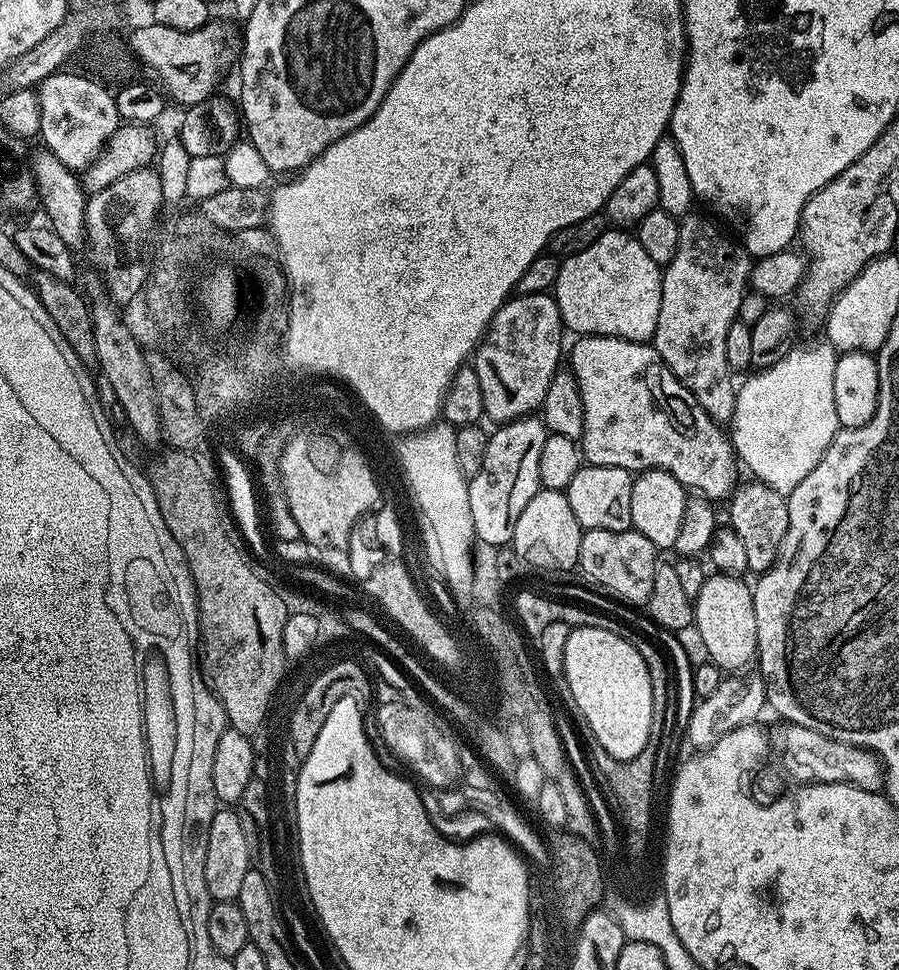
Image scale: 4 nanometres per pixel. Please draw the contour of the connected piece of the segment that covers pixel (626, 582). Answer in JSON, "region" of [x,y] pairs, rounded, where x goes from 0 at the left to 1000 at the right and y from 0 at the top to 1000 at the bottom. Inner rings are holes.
{"region":[[[653,545],[647,555],[647,563],[643,565],[643,586],[650,589],[654,598],[660,598],[677,615],[699,625],[720,624],[723,612],[727,608],[727,594],[732,580],[732,566],[723,555],[713,548],[700,546]]]}

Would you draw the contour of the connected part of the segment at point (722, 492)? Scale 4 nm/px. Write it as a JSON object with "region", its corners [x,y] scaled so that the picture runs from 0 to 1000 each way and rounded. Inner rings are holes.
{"region":[[[645,346],[642,352],[642,355],[636,359],[634,382],[641,387],[643,402],[647,406],[647,419],[650,420],[650,445],[643,455],[648,473],[661,480],[687,480],[704,489],[717,487],[720,482],[735,482],[750,493],[754,493],[754,497],[760,499],[762,504],[785,511],[793,518],[809,516],[821,503],[821,498],[819,498],[821,471],[814,462],[811,446],[806,442],[804,445],[801,442],[804,440],[793,433],[788,424],[772,410],[772,406],[768,406],[768,402],[763,402],[763,398],[759,398],[759,394],[754,394],[754,390],[750,390],[750,386],[743,380],[741,373],[736,373],[736,369],[730,364],[729,358],[721,353],[693,351],[686,346]]]}

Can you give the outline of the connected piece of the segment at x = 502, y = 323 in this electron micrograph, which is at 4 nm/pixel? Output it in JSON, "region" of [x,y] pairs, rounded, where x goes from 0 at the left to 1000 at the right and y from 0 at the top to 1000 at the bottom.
{"region":[[[606,300],[584,305],[574,303],[562,309],[543,333],[543,341],[527,364],[542,432],[551,435],[577,433],[604,418],[607,402],[621,382],[627,346],[627,329],[623,327],[617,304]]]}

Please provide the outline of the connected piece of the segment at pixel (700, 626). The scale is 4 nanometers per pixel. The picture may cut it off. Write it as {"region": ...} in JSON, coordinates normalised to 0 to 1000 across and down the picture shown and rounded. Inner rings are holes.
{"region":[[[798,589],[795,592],[784,593],[781,608],[772,616],[772,652],[779,655],[779,664],[788,671],[786,679],[798,685],[802,691],[821,691],[835,675],[842,673],[841,659],[843,645],[839,641],[839,616],[836,615],[838,603],[831,602],[828,596],[819,592]]]}

